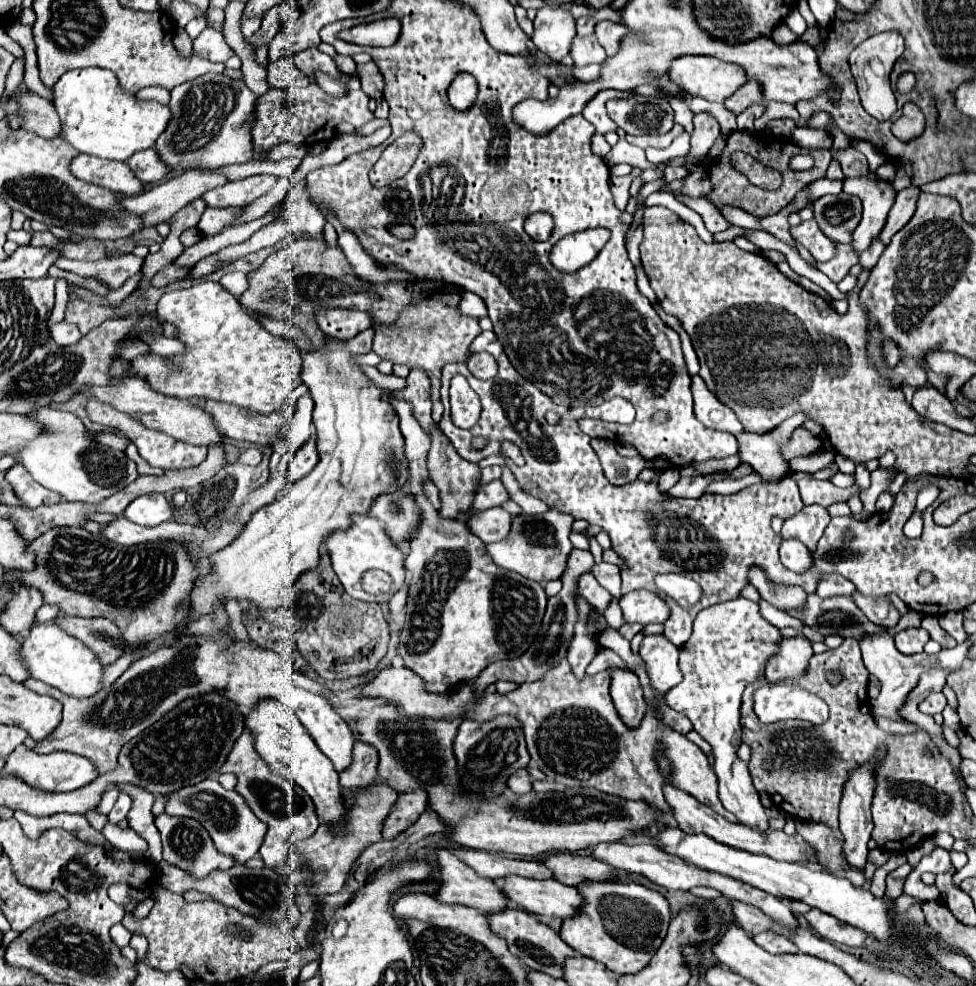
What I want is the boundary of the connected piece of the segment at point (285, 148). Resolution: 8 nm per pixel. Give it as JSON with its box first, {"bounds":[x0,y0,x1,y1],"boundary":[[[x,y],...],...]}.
{"bounds":[267,143,307,161],"boundary":[[[281,143],[277,147],[271,149],[271,153],[267,155],[269,161],[279,161],[279,159],[287,159],[287,157],[305,157],[307,147],[289,147],[289,143]]]}

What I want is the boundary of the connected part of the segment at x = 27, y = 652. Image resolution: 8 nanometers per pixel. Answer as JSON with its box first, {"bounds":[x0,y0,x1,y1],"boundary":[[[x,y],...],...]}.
{"bounds":[19,623,103,697],"boundary":[[[53,623],[33,625],[29,629],[27,637],[21,641],[19,659],[23,661],[23,665],[27,667],[27,671],[33,679],[41,679],[41,681],[49,683],[51,687],[61,689],[67,695],[89,697],[99,691],[103,665],[99,663],[97,655],[93,651],[89,651],[83,643],[79,643],[75,637],[67,635],[59,627],[53,627]]]}

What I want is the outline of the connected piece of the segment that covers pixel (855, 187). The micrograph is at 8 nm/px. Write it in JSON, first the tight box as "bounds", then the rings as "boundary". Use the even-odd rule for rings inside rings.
{"bounds":[843,173,895,253],"boundary":[[[871,173],[869,177],[845,179],[843,191],[857,195],[863,203],[863,219],[853,231],[853,241],[851,241],[853,251],[863,253],[883,229],[887,211],[895,201],[895,191],[887,181],[881,181],[875,173]]]}

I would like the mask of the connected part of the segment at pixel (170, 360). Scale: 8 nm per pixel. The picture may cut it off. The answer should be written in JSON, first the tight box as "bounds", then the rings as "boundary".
{"bounds":[131,283,301,413],"boundary":[[[199,283],[189,289],[165,293],[157,303],[157,315],[179,329],[179,341],[187,343],[187,353],[161,357],[151,352],[147,357],[133,359],[131,365],[139,377],[147,377],[149,385],[163,395],[173,395],[179,399],[189,399],[197,395],[205,399],[233,403],[257,413],[271,413],[273,409],[279,409],[285,403],[287,395],[301,383],[301,351],[293,347],[287,339],[265,331],[261,323],[247,315],[239,301],[231,293],[227,293],[219,283]]]}

